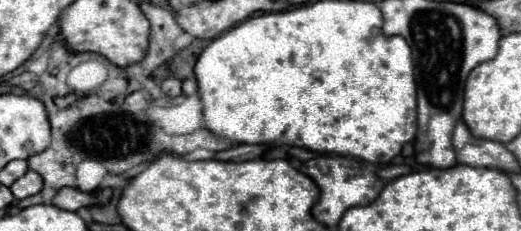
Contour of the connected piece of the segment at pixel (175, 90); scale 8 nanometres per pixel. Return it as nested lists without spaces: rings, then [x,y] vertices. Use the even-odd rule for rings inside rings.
[[[166,78],[162,82],[162,90],[168,94],[168,96],[182,96],[182,82],[178,78]]]

